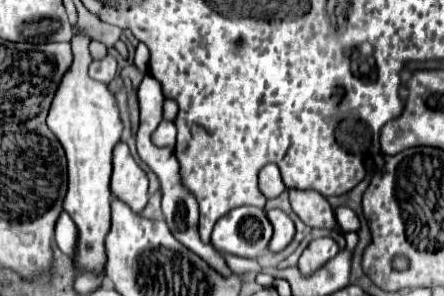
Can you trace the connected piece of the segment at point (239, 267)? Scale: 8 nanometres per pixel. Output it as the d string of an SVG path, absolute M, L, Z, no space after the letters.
M224 255L228 267L232 269L232 273L238 273L238 275L244 275L248 271L260 271L258 263L254 259L240 259L240 257L234 257L234 255Z

